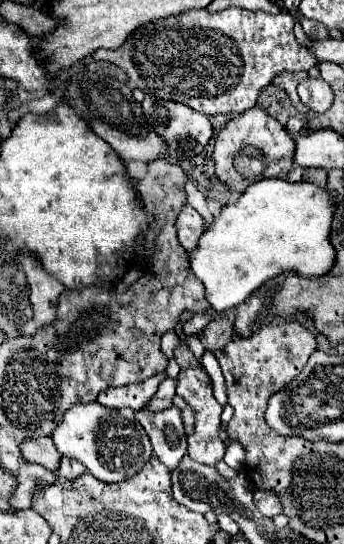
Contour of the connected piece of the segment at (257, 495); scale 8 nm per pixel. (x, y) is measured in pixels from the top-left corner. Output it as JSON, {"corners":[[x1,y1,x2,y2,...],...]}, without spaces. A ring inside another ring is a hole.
{"corners":[[256,490,254,492,254,504,256,504,256,508,260,510,262,516,274,518,276,514,280,514,280,502,278,502,278,498,276,498,274,492]]}

